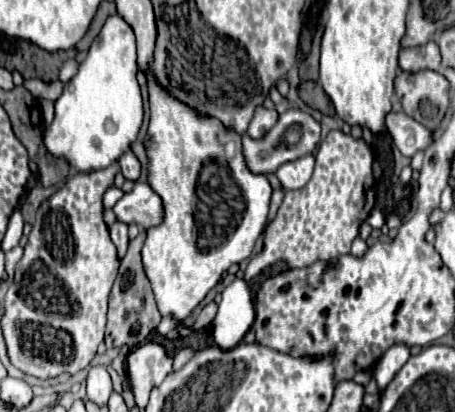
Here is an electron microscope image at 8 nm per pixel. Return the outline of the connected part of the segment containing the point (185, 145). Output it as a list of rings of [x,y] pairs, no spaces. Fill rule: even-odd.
[[[154,78],[148,80],[150,92],[150,126],[148,126],[148,158],[150,158],[150,176],[148,184],[164,202],[164,222],[148,230],[142,262],[146,274],[152,282],[152,290],[156,296],[156,306],[162,316],[172,316],[182,322],[188,318],[194,308],[206,298],[206,294],[220,282],[222,274],[236,262],[246,260],[256,240],[262,234],[264,222],[268,218],[268,204],[272,196],[272,188],[262,174],[252,174],[242,158],[240,136],[234,130],[222,126],[220,120],[200,116],[186,104],[172,98]],[[216,162],[222,168],[222,184],[206,184],[200,188],[200,170],[204,164]]]

